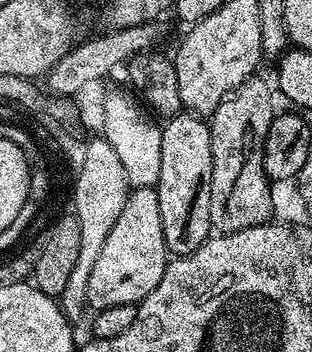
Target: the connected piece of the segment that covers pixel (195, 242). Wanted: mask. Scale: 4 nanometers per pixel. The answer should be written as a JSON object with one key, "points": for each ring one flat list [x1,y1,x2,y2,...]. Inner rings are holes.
{"points":[[182,113,161,128,163,161,156,185,165,250,170,256,190,255,211,235,211,133,202,116]]}

